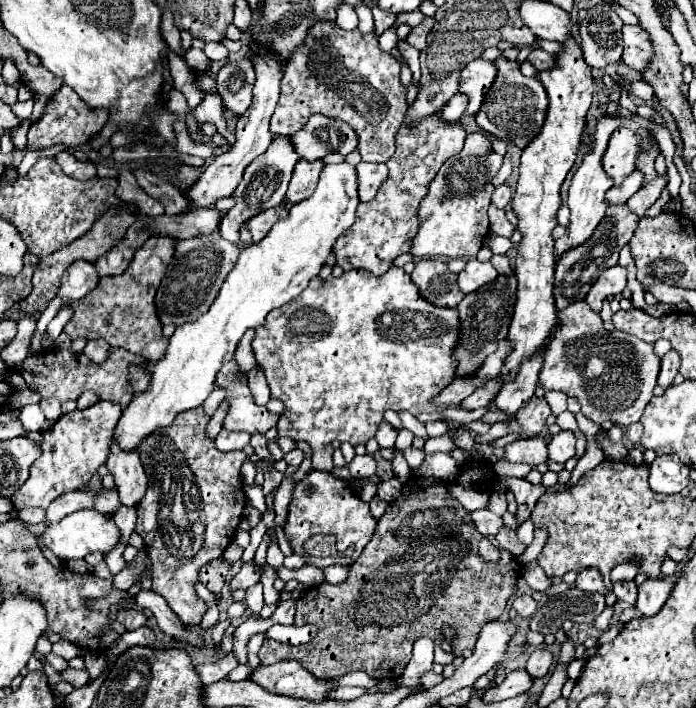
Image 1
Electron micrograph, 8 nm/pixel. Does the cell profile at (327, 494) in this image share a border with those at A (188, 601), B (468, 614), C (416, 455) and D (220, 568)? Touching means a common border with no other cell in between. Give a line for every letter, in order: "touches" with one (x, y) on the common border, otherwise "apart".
A: apart
B: touches (366, 544)
C: apart
D: apart

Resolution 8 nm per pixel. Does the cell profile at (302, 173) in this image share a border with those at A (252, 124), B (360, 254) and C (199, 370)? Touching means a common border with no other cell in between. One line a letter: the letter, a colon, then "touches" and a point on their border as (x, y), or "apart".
A: apart
B: apart
C: touches (313, 191)

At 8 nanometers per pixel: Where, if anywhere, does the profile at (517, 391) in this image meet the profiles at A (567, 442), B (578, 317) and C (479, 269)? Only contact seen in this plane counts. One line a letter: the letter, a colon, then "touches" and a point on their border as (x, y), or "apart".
A: apart
B: touches (539, 369)
C: apart

